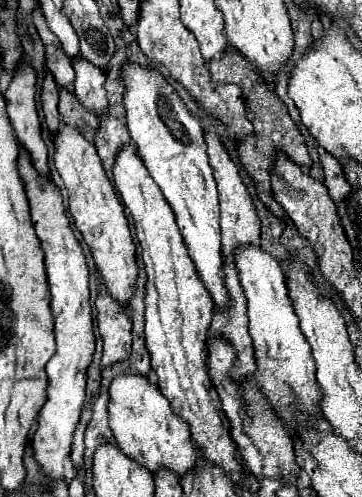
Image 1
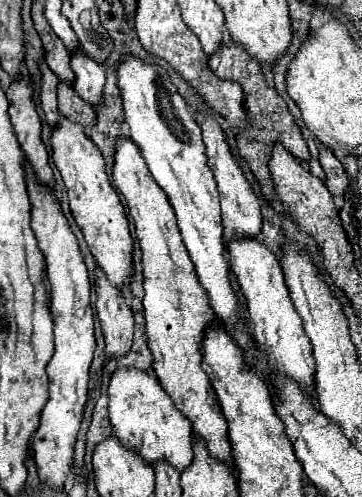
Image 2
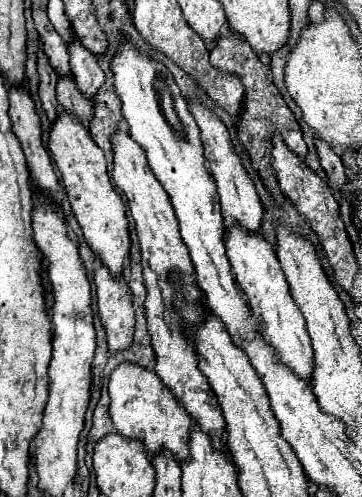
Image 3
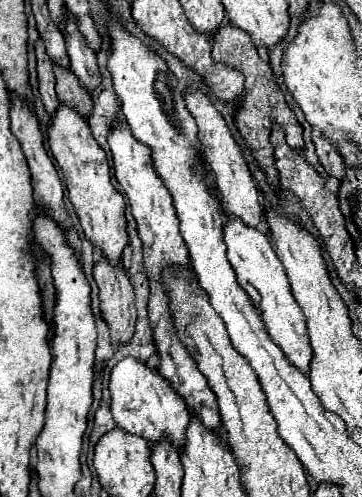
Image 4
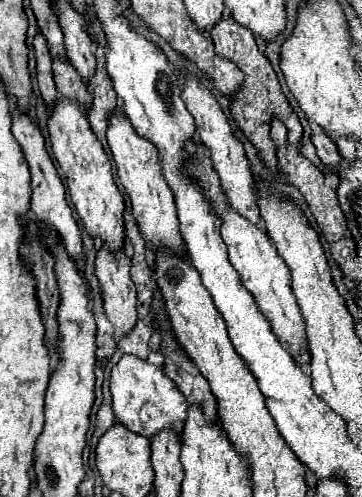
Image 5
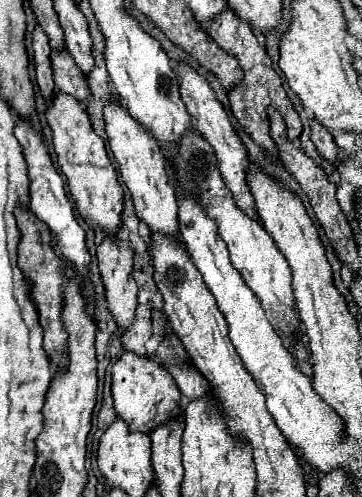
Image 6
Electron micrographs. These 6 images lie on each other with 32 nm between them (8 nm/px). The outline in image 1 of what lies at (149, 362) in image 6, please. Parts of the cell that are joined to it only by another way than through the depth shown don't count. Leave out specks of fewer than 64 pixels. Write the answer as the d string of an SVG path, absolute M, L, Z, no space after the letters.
M122 372L112 380L108 392L110 392L108 402L110 428L122 452L138 460L150 472L156 472L160 466L166 466L174 470L178 476L182 476L194 466L196 450L188 426L184 426L182 420L172 412L168 398L164 398L160 388L152 384L148 376Z

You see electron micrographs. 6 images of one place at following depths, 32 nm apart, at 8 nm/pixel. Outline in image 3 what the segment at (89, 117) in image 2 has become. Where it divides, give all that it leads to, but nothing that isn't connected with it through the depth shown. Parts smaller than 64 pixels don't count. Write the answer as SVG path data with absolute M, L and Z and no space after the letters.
M58 76L58 86L56 86L56 92L58 92L58 104L60 108L72 112L78 116L80 122L88 124L92 120L92 108L94 108L94 102L88 100L76 86L74 82L74 76Z

